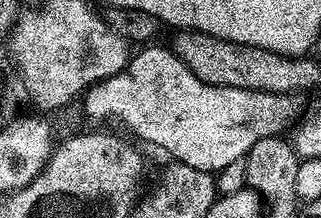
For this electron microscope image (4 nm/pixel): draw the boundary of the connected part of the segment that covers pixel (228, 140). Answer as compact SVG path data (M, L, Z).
M151 43L140 49L143 50L136 57L134 54L120 73L98 81L82 94L83 109L95 121L120 121L132 133L132 138L140 137L141 140L164 149L171 156L168 158L174 159L178 164L218 175L222 169L229 167L229 163L244 160L257 139L282 134L282 129L287 124L290 126L300 116L299 108L304 100L302 96L201 83L201 79L197 79L197 75L193 75L193 71L189 71L189 67L185 67L185 63L181 63L181 59L170 48L163 46L162 49L159 43Z

